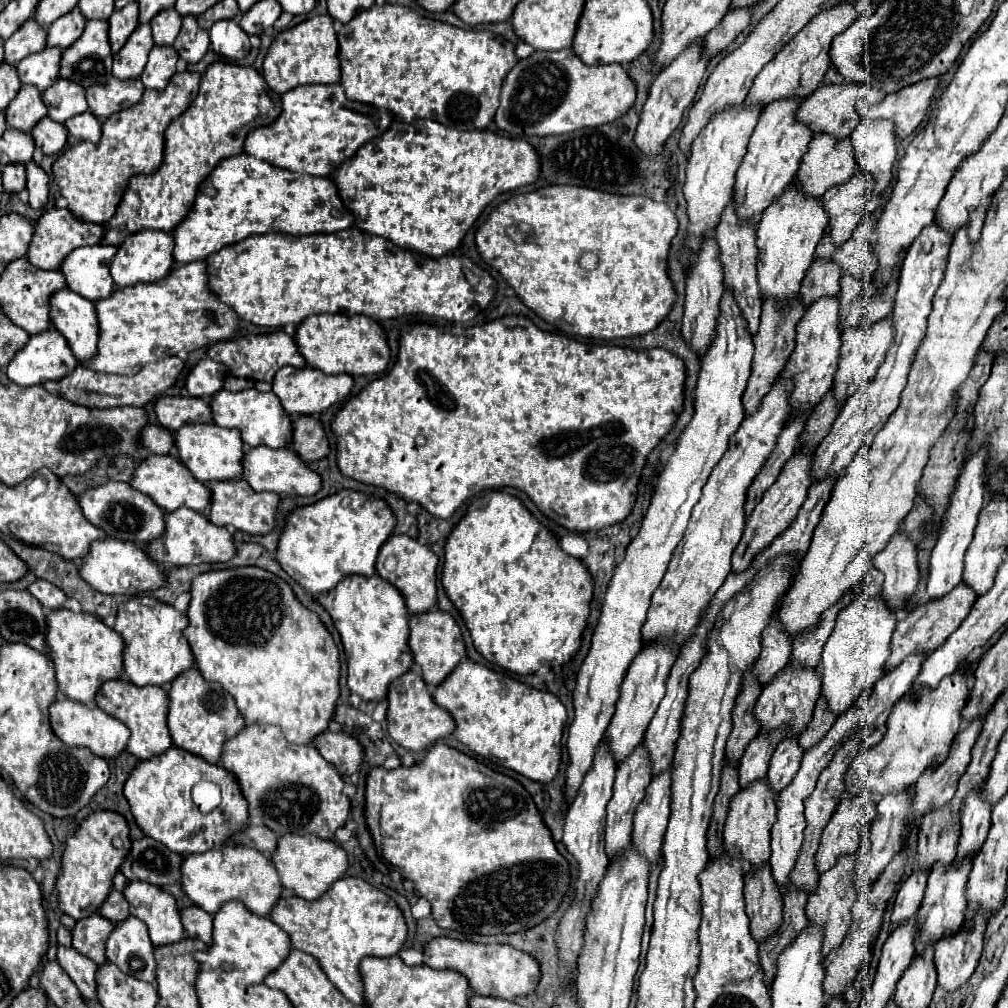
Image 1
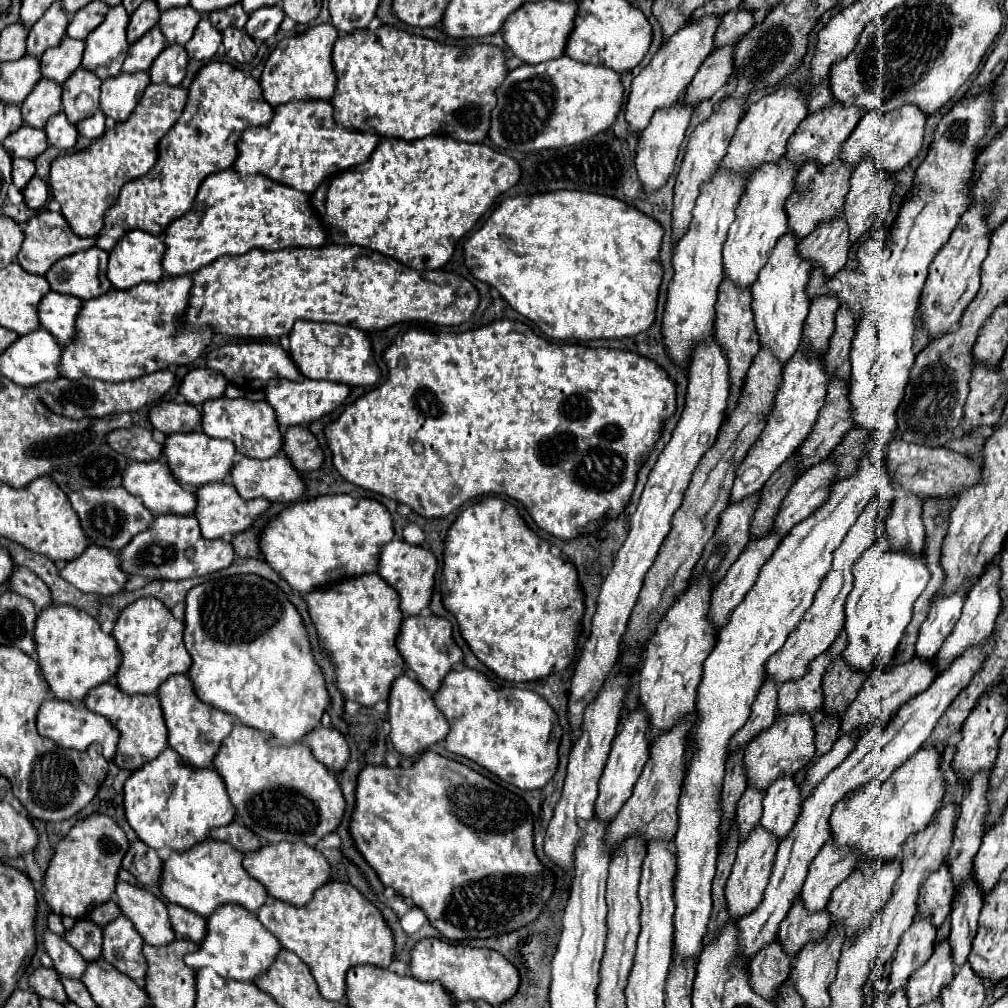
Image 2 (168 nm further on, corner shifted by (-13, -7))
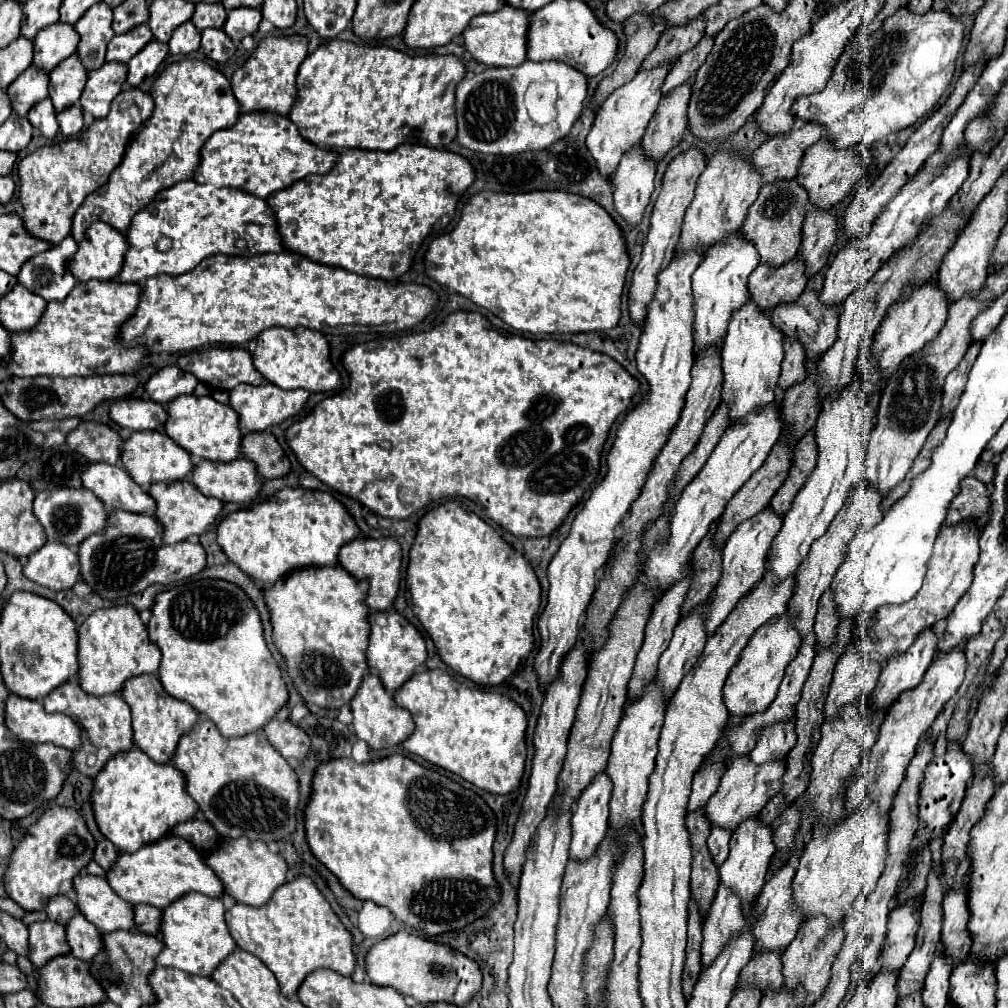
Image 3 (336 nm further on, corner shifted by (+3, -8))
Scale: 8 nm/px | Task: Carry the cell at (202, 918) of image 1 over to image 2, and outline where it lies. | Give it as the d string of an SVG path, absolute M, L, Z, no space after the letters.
M168 905L168 917L172 923L172 929L176 937L190 939L194 943L200 943L202 937L206 935L206 919L180 907L180 905Z

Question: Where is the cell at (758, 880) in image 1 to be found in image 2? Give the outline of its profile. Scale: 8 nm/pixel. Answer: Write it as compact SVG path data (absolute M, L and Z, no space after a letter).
M774 941L766 945L752 961L752 989L760 993L760 997L768 997L768 1001L776 1001L780 987L788 979L790 971L790 957L782 951L780 943Z

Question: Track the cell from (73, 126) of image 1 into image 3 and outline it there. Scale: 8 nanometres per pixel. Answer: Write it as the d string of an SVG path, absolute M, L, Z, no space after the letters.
M72 106L72 110L62 110L56 116L58 116L60 132L64 136L78 136L80 130L84 128L84 116L82 116L82 108L80 106Z

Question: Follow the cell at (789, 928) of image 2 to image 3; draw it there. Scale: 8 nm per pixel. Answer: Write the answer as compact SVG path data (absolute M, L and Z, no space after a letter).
M764 950L754 954L752 962L740 972L738 986L744 982L744 986L760 986L760 990L780 988L784 984L782 954L784 950Z

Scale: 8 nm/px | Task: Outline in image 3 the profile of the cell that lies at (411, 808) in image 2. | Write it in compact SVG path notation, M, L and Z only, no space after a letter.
M392 754L392 756L386 756L378 762L368 762L368 764L358 764L352 758L338 758L338 760L330 760L330 762L320 764L316 768L316 774L314 774L312 800L306 808L306 834L308 834L310 850L330 872L334 872L340 878L342 886L360 900L372 900L380 906L386 906L396 916L396 920L404 922L406 926L410 926L418 932L424 932L428 938L434 938L434 936L444 934L444 932L462 930L468 924L482 918L486 914L486 910L500 904L502 888L498 886L498 882L494 878L494 870L492 870L492 862L494 862L492 844L496 840L496 832L498 832L496 814L490 810L490 806L476 792L460 786L458 782L446 778L444 774L440 774L436 770L420 766L418 762L410 760L404 754Z

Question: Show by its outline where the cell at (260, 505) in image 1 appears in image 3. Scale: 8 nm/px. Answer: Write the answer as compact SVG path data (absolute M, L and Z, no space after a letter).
M190 480L156 482L156 486L150 486L148 494L152 494L152 498L156 500L156 518L164 524L164 542L168 544L178 544L192 536L204 534L216 524L218 514L224 510L224 502L204 496Z

